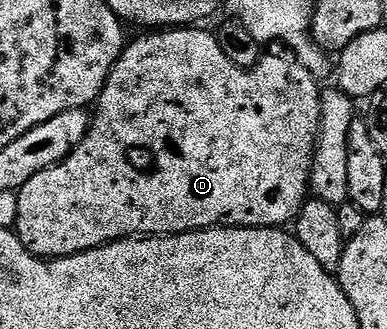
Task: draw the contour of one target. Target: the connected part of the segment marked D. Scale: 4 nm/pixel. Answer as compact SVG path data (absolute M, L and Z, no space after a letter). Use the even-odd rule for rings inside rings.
M166 28L161 32L146 32L143 38L138 38L134 43L127 45L123 49L122 54L114 62L114 67L110 69L110 74L106 78L105 93L109 94L166 94L166 115L162 114L141 114L134 106L122 107L118 102L110 102L107 106L99 105L97 107L98 115L93 115L90 123L90 130L84 136L84 140L80 143L64 161L50 166L47 170L41 170L36 176L32 176L32 180L28 180L28 184L24 184L21 190L17 191L19 200L18 223L16 225L16 233L18 239L24 244L24 248L28 248L28 252L33 254L35 258L67 258L73 254L83 254L86 250L94 250L97 246L108 246L112 242L133 238L135 236L169 236L172 234L187 234L193 230L213 230L216 226L272 226L275 228L285 227L287 224L293 223L298 217L298 213L302 210L302 205L308 201L310 194L310 173L312 172L312 164L314 163L314 150L318 146L318 129L322 123L322 90L320 89L319 79L315 78L312 72L308 72L308 68L304 68L301 62L293 57L281 58L278 54L267 53L258 61L250 70L240 68L236 64L232 64L232 60L228 60L228 56L224 56L224 48L220 48L217 33L210 34L206 28Z

